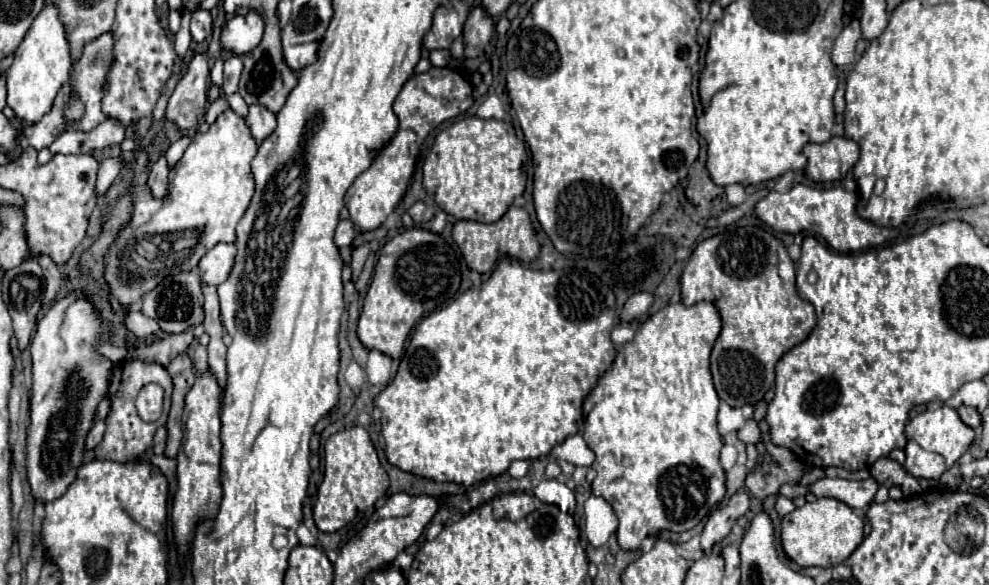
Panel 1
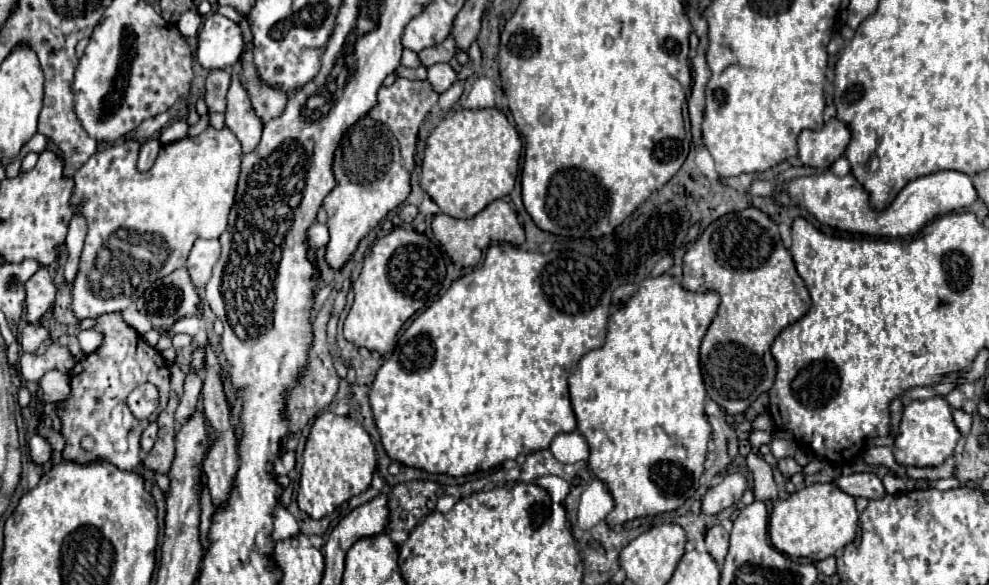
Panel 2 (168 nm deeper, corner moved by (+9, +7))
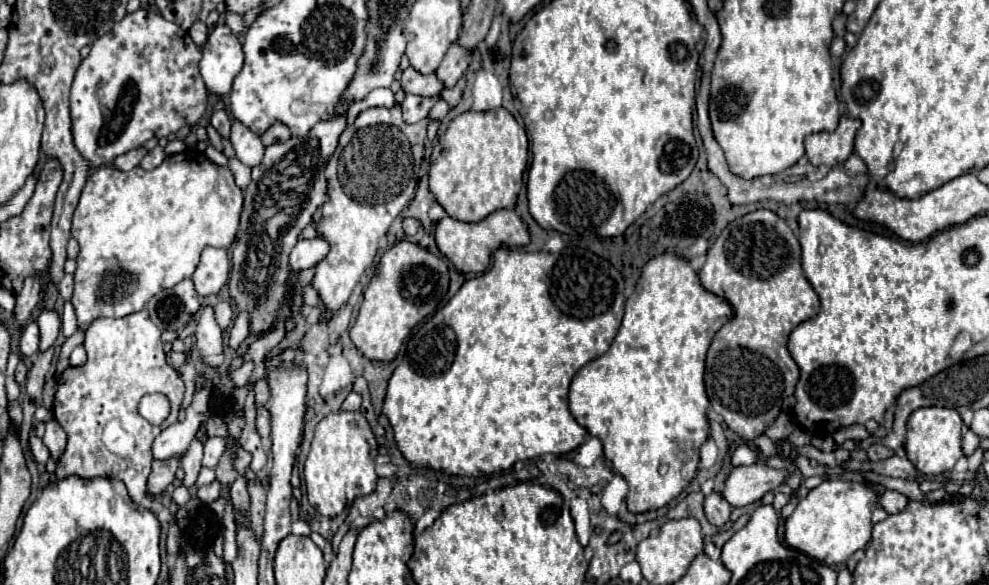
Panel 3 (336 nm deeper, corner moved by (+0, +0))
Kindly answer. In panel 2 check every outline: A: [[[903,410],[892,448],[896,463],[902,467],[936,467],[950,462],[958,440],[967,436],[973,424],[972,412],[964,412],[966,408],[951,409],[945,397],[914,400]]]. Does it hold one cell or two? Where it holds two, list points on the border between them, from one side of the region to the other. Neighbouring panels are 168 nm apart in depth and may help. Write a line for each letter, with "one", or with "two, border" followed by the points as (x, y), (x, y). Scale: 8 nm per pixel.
A: two, border (953, 409), (952, 419), (961, 436)

